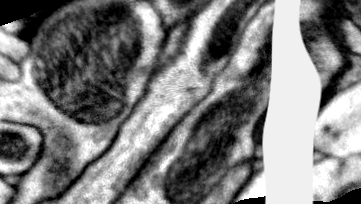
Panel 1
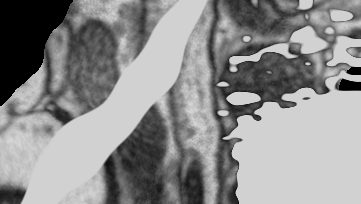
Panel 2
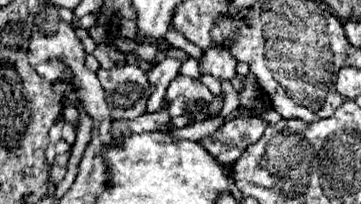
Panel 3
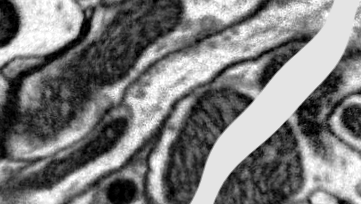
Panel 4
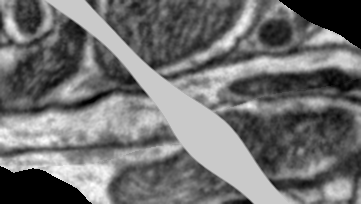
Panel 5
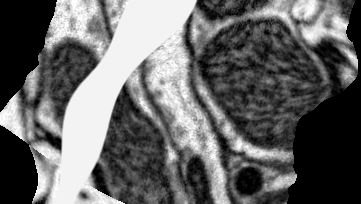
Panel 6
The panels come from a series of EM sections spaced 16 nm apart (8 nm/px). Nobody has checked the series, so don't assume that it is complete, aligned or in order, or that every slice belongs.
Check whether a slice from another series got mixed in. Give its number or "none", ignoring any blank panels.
3

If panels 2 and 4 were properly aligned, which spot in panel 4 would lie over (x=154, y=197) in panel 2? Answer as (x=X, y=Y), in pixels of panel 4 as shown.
(x=73, y=95)

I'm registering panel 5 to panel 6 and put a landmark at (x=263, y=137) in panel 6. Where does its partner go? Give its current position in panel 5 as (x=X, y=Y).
(x=226, y=18)

